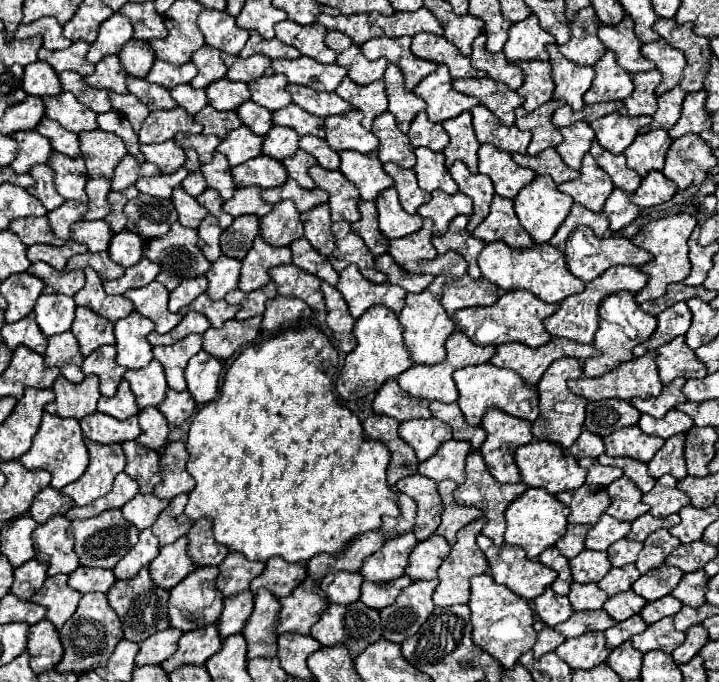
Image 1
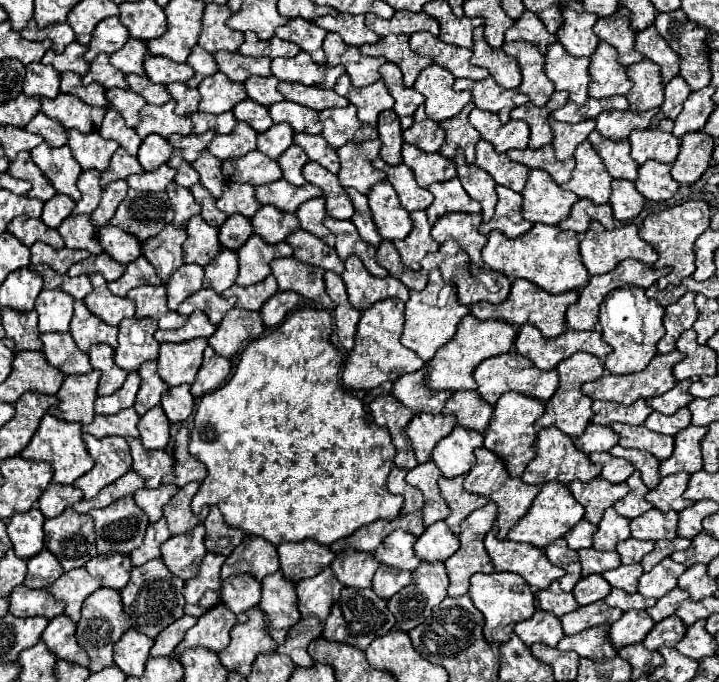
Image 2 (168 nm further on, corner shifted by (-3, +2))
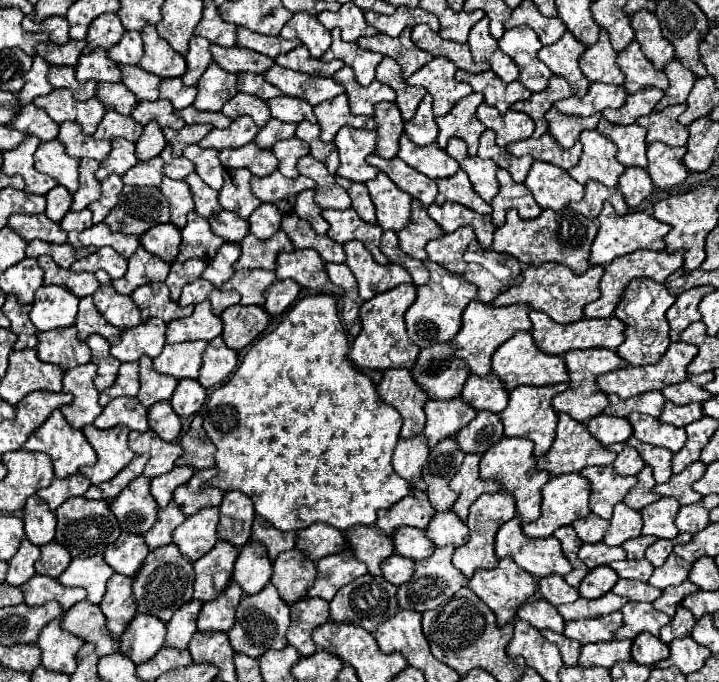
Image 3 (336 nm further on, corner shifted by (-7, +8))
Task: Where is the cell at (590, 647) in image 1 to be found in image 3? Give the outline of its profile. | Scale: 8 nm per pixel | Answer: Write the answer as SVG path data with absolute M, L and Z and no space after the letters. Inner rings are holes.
M614 612L602 618L588 618L582 622L566 622L564 636L570 640L578 640L580 644L592 642L610 642L614 640L614 632L622 626L622 614Z

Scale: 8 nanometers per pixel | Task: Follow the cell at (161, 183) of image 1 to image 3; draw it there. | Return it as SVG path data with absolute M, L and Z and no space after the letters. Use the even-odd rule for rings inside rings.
M160 156L148 162L138 162L138 166L130 168L122 176L122 182L130 186L160 186L162 166L164 166L164 160Z

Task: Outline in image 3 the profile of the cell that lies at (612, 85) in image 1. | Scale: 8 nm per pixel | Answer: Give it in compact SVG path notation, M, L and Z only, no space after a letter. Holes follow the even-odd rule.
M606 30L600 32L600 38L594 46L588 46L580 58L580 70L588 78L588 82L604 82L604 84L624 84L624 74L616 64L618 54L610 44L610 36Z

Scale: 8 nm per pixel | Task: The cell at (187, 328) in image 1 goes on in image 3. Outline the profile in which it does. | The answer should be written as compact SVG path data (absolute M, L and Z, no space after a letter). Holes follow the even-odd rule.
M200 302L196 304L192 316L184 320L172 320L166 326L166 342L188 342L188 340L206 340L210 342L212 338L222 334L222 320L214 316L210 302Z

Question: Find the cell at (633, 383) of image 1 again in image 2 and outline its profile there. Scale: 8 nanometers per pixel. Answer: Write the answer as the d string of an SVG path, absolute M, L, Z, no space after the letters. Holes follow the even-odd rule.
M672 350L668 354L658 354L656 358L652 358L652 362L648 364L646 370L638 372L638 374L626 374L626 376L614 376L614 374L604 374L594 382L588 382L582 386L582 392L586 396L590 396L592 400L606 400L606 402L618 402L618 404L632 404L640 398L652 398L652 396L660 396L664 392L668 392L670 388L676 386L676 378L672 374L674 364L678 364L682 360L682 352Z

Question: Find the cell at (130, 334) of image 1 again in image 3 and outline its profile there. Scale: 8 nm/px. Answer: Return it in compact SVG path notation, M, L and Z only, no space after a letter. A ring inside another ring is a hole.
M150 318L132 328L124 328L122 340L116 346L112 346L110 354L120 362L136 362L140 356L156 358L166 344L164 332L166 324L158 318Z

